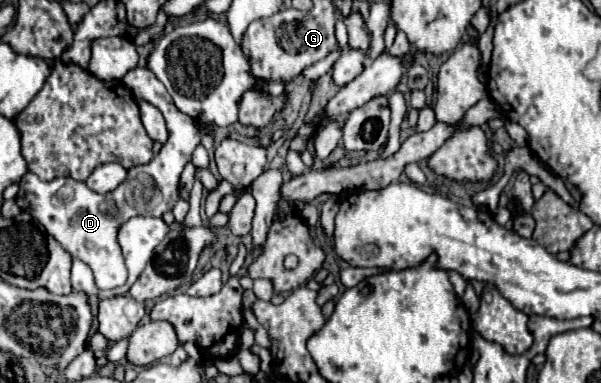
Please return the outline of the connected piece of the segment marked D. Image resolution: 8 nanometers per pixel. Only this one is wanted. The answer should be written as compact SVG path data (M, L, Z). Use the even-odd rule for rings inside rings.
M134 68L122 82L142 100L154 104L166 118L168 124L168 142L156 154L156 158L146 166L132 166L128 170L128 178L110 194L106 200L90 190L84 182L70 180L70 178L54 178L50 182L40 180L36 174L26 172L20 180L20 192L16 202L22 210L30 212L50 236L54 236L72 258L84 260L96 278L96 286L100 290L112 290L126 282L126 266L116 244L116 232L122 222L134 216L162 216L164 212L172 210L178 200L178 180L184 164L192 158L194 148L200 144L200 130L196 122L182 114L170 94L166 92L164 84L150 72L148 68Z

